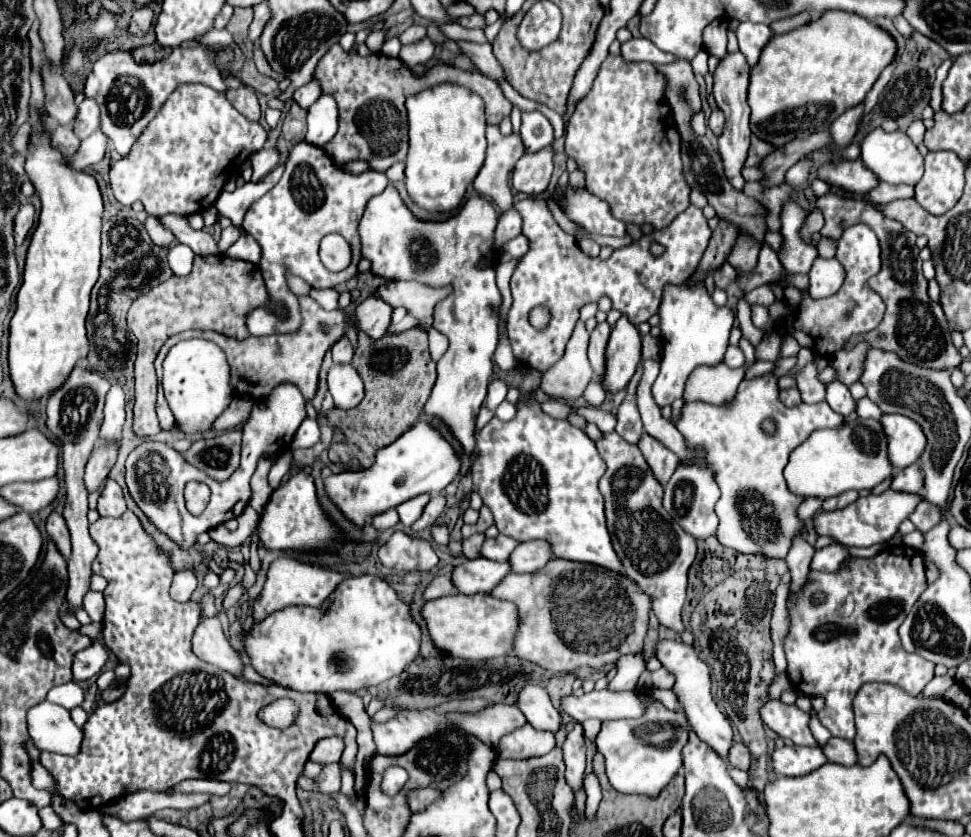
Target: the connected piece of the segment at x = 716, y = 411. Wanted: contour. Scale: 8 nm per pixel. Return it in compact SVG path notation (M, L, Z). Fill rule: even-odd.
M773 373L743 379L735 397L723 405L703 401L685 403L675 427L695 457L681 463L709 467L717 479L721 489L721 499L715 505L715 513L719 517L715 533L717 541L745 555L761 553L771 559L785 559L793 539L803 533L805 523L797 515L803 499L787 489L783 467L787 465L789 453L815 429L833 429L841 423L843 417L825 401L815 405L797 405L793 409L785 407L779 401L779 377ZM765 419L775 421L777 431L773 435L763 429Z

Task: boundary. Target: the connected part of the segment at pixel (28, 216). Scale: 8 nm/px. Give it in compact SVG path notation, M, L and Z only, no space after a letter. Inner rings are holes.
M21 203L17 215L15 215L15 223L13 223L13 233L15 233L15 243L21 245L29 233L29 229L33 227L35 221L35 209L31 203Z

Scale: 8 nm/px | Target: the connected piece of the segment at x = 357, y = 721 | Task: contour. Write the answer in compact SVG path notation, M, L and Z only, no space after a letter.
M335 691L339 693L339 713L349 719L357 730L357 763L355 763L355 787L357 793L363 793L365 789L365 771L367 771L367 761L375 753L375 745L371 739L370 718L365 713L365 708L361 697L357 693L346 691Z

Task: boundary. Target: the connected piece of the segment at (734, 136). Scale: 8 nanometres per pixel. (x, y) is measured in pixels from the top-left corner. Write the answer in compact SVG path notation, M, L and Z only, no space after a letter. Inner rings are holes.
M737 51L737 53L729 53L721 59L717 71L715 71L715 85L713 85L713 95L715 101L721 109L715 109L707 121L709 129L719 137L719 153L723 157L725 163L725 175L729 179L729 183L741 191L745 187L745 179L741 175L741 167L745 163L747 157L747 149L749 149L749 137L751 137L751 127L749 127L749 105L747 105L747 91L749 91L749 75L751 75L751 67L747 65L745 57ZM725 113L725 119L723 119ZM725 123L725 129L723 129Z

